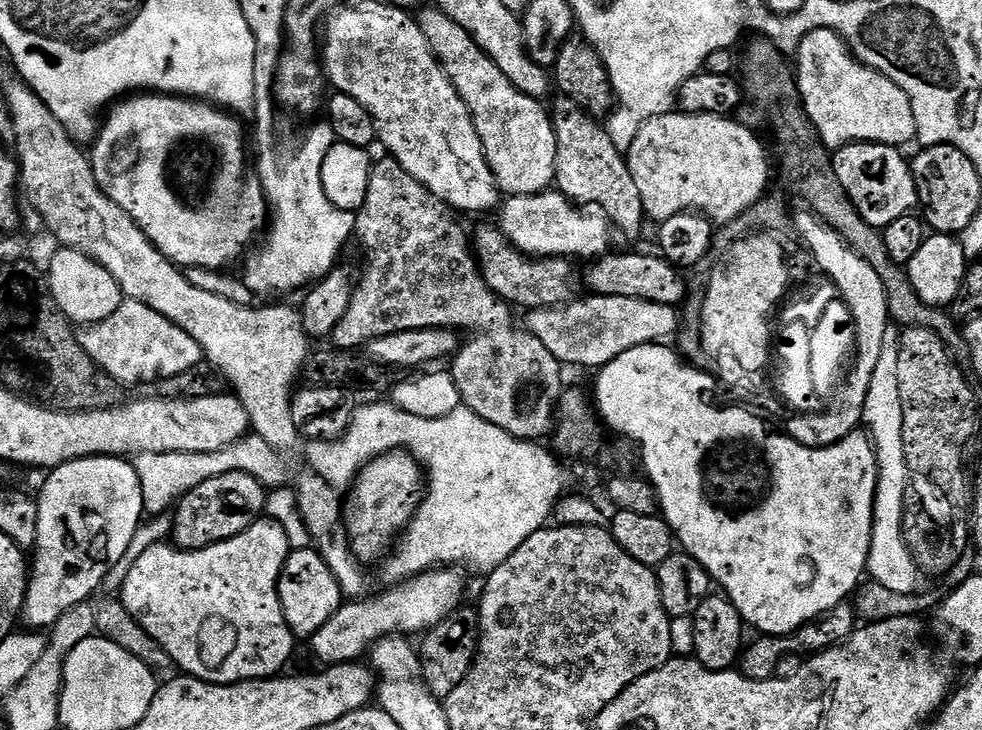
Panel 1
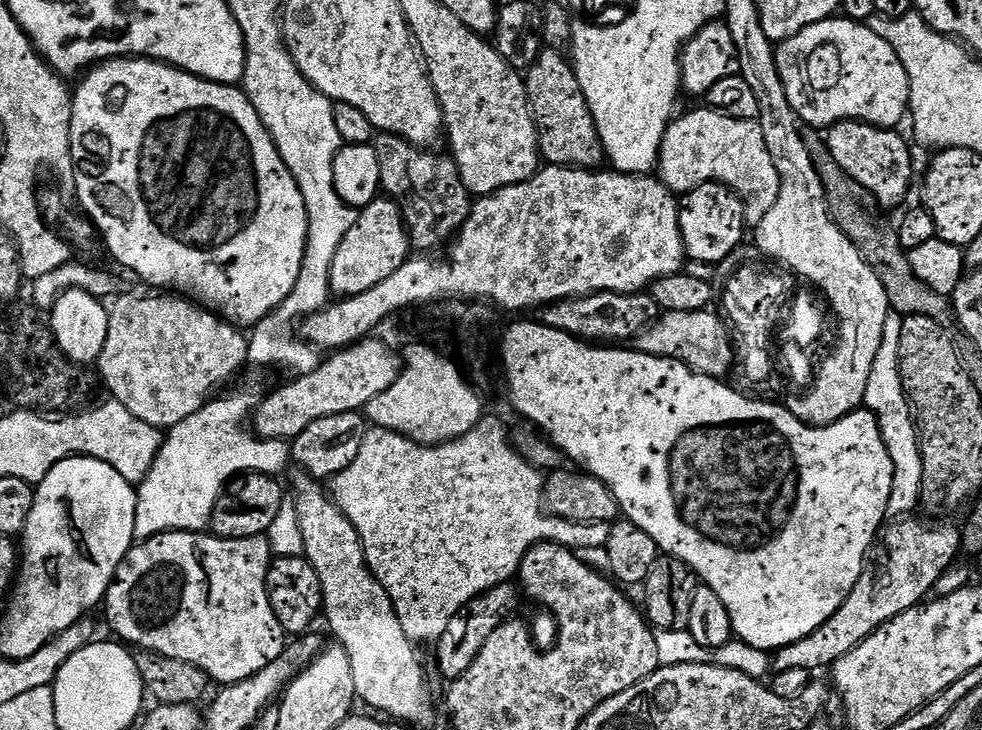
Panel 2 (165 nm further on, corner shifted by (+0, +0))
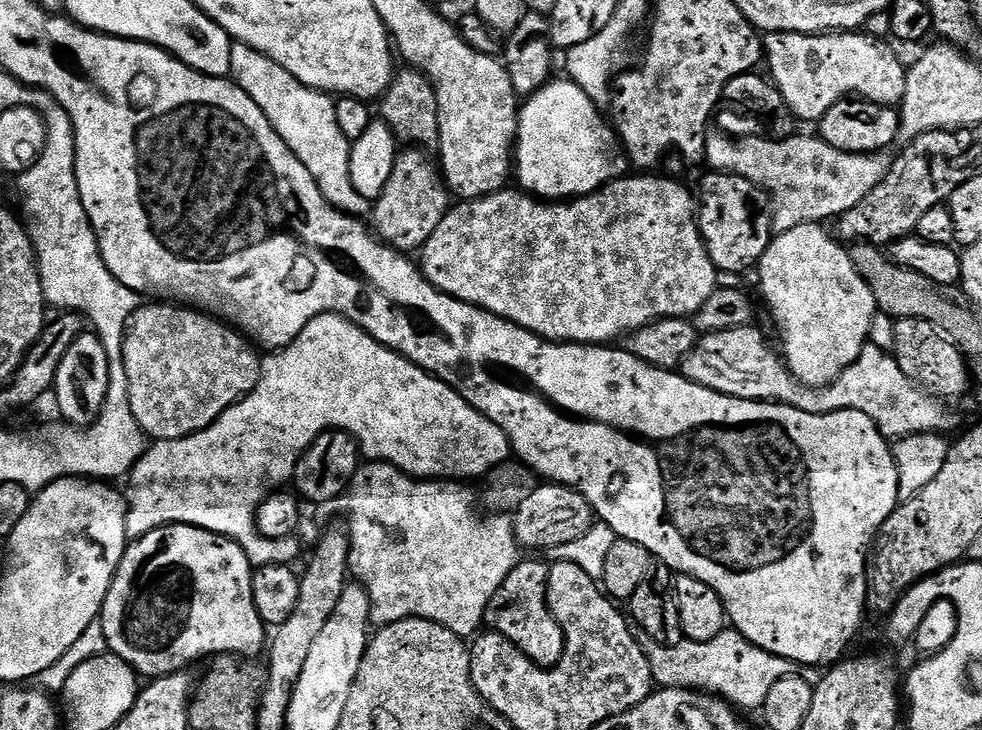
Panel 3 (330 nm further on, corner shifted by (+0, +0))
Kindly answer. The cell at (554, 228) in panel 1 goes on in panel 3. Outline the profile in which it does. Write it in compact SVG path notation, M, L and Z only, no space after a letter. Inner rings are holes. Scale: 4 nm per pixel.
M636 174L640 176L625 175L619 180L611 180L603 188L591 192L589 196L578 196L567 202L549 202L543 198L537 198L523 190L508 192L501 190L489 196L480 196L477 200L466 200L449 207L448 213L442 218L441 225L430 236L422 249L418 264L422 269L424 277L432 283L439 292L448 296L458 298L467 304L473 304L492 312L504 320L516 324L519 328L525 328L535 336L542 336L545 340L563 342L566 344L598 344L607 345L616 342L629 334L637 332L639 328L645 328L647 324L653 324L655 320L666 318L695 317L697 310L702 307L714 294L718 287L718 270L712 265L710 254L704 245L704 239L700 233L700 222L698 219L698 204L688 193L684 184L676 180L667 180L660 174Z

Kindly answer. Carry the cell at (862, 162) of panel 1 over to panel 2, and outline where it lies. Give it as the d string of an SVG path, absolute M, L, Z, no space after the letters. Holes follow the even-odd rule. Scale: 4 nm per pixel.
M841 120L826 132L826 143L834 162L838 162L838 166L842 166L842 170L850 174L854 182L862 182L862 186L874 194L877 205L884 210L898 207L912 188L912 152L898 133L891 128L878 128L875 124L861 124L858 120Z

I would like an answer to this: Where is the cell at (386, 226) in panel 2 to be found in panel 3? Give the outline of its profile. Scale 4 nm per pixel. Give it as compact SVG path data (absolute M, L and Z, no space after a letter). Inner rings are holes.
M412 146L405 147L408 148L399 153L397 155L396 161L394 162L394 170L390 174L390 182L386 182L386 190L382 190L382 194L380 195L380 199L375 201L374 204L374 217L376 216L376 228L374 224L374 232L379 239L383 240L385 244L393 247L398 252L403 252L405 254L412 254L412 251L416 250L416 252L421 251L423 246L430 240L430 236L434 234L434 231L441 225L442 218L445 217L445 214L448 213L448 209L450 207L450 194L447 190L445 181L441 176L441 173L437 170L437 167L433 164L433 166L429 163L429 158L423 153L425 152L423 149L415 148Z

